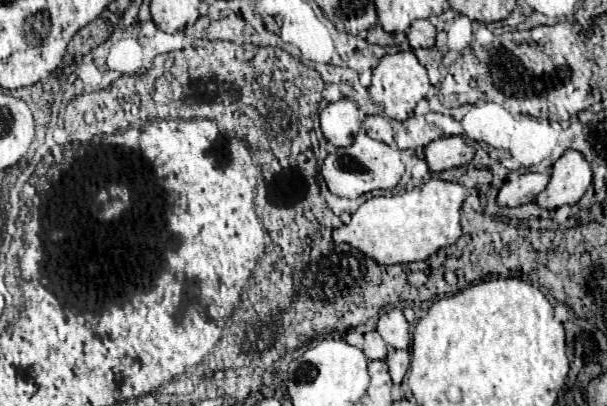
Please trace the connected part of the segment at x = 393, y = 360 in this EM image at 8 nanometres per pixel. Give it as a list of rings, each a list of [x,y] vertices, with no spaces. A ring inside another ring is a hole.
[[[388,348],[388,358],[386,358],[388,366],[390,366],[390,376],[392,376],[392,382],[396,386],[400,386],[404,374],[408,372],[408,366],[410,366],[410,354],[408,350],[396,350],[396,348]]]

